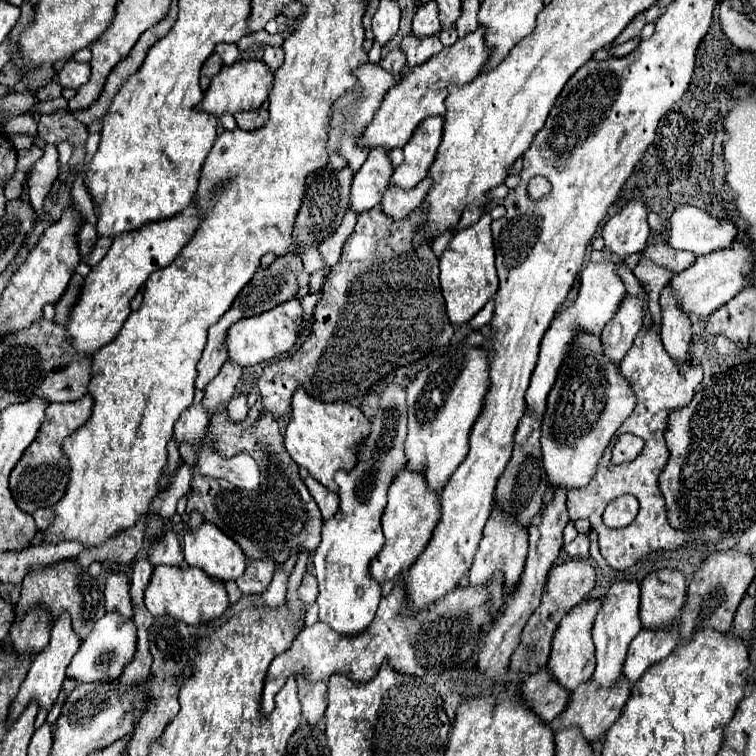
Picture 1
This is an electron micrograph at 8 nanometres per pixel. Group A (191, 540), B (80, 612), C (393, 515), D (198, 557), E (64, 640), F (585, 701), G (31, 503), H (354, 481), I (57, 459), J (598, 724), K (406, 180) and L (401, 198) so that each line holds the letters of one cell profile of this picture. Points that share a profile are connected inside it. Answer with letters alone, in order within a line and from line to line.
A D
B
C
E
F J
G I
H
K
L

